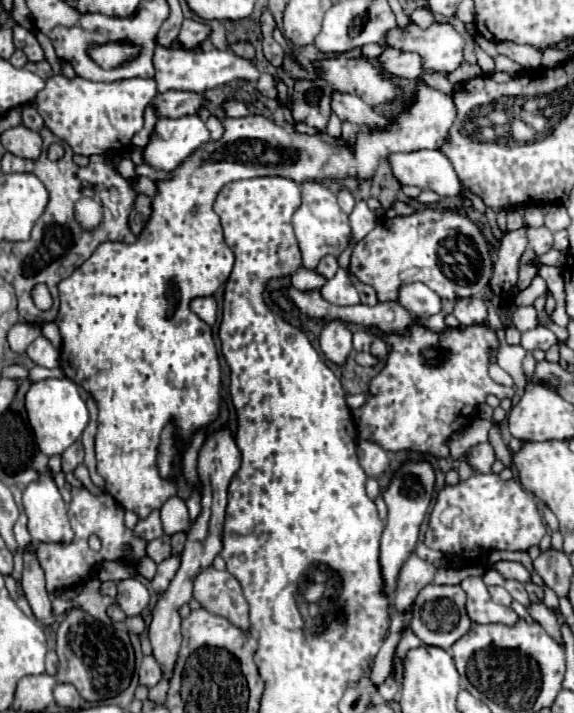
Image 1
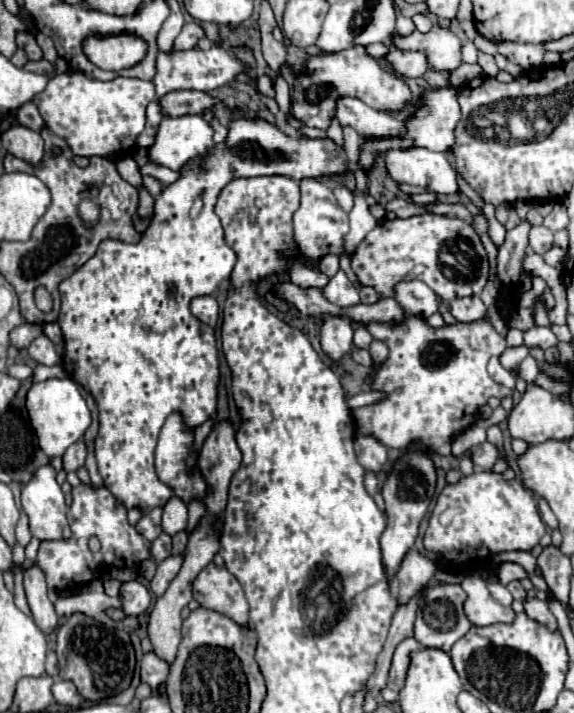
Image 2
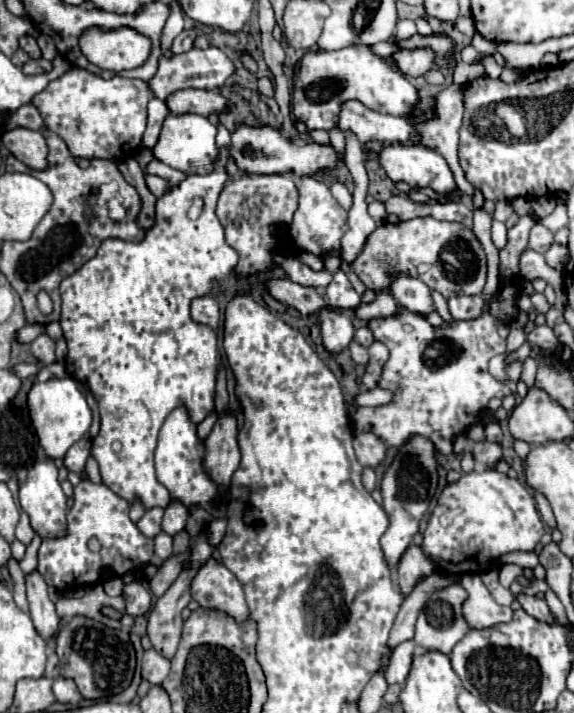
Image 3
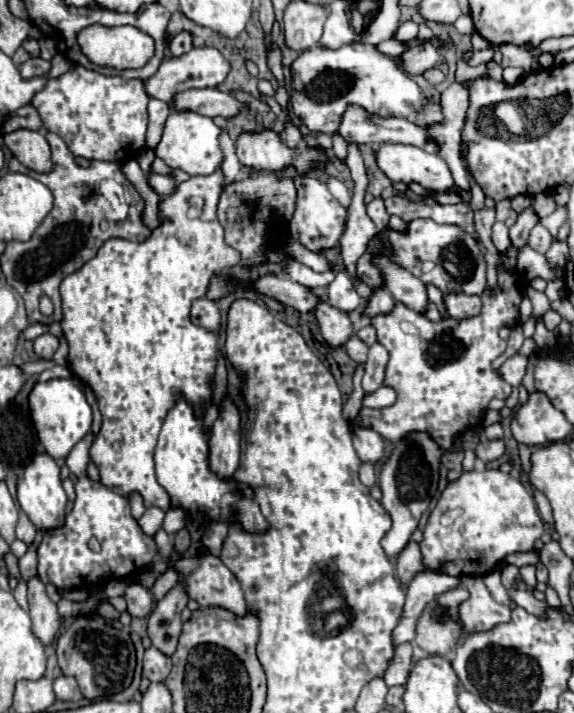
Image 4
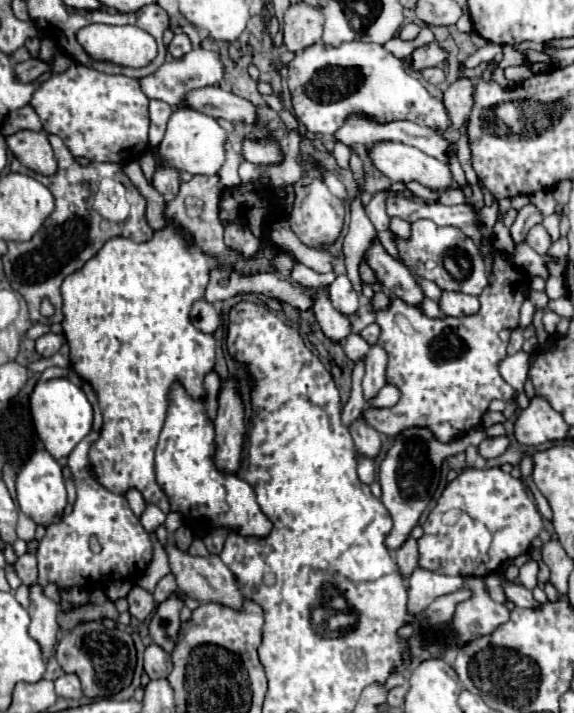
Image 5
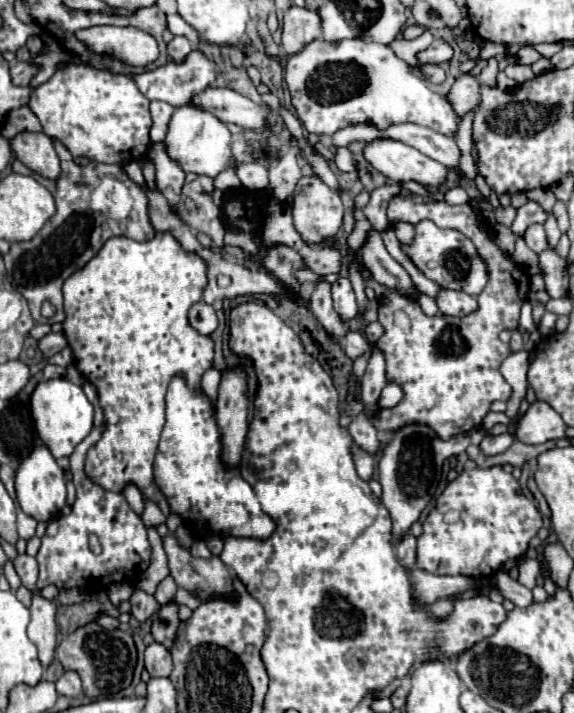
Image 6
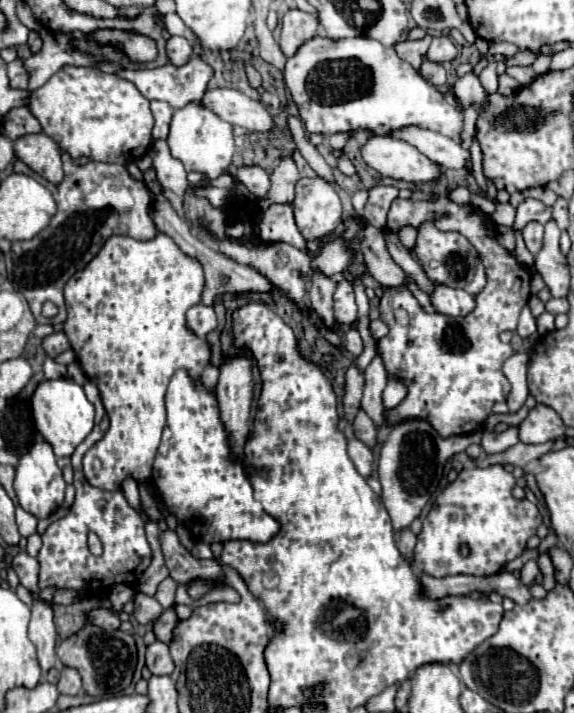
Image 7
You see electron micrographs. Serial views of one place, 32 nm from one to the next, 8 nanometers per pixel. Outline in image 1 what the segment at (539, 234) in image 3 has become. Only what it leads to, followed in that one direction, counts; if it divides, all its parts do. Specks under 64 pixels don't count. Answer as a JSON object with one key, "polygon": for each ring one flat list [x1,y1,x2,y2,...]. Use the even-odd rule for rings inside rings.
{"polygon":[[540,226,540,228,528,228,526,232,528,236,528,246,538,254,546,254,550,248,552,248,552,232,546,228,546,226]]}

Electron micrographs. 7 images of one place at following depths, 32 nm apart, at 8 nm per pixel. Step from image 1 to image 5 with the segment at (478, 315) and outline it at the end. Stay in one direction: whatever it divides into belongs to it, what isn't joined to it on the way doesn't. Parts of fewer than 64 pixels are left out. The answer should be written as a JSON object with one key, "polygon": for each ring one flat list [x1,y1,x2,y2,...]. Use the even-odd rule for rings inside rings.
{"polygon":[[442,292,440,310,446,316,470,316,480,310,480,302,476,296,468,296,462,292]]}

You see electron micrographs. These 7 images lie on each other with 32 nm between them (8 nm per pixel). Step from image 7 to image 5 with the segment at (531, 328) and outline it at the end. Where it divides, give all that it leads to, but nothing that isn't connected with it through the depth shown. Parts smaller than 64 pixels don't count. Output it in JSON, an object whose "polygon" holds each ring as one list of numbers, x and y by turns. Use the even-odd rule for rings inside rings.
{"polygon":[[526,298,524,304,522,304,522,310,520,310,520,326,526,328,526,326,532,322,532,316,534,316,534,306,532,306,532,302]]}

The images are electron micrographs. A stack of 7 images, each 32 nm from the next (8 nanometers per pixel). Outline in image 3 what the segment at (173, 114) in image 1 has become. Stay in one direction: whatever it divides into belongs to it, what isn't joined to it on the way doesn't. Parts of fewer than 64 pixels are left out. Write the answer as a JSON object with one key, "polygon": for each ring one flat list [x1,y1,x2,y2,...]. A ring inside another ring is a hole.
{"polygon":[[182,90,174,92,170,100,166,100,166,106,170,108,170,114,182,114,182,112,194,112,194,114,218,114,228,108,228,102,224,96,210,92,210,90]]}

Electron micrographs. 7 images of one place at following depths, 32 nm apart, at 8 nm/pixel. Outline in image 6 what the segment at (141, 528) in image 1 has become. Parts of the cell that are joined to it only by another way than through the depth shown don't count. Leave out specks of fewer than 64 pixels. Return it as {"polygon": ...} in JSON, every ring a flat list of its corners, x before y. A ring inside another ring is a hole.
{"polygon":[[146,500,146,508,142,512,142,522,146,524,146,528,152,528,152,526,158,526,158,524,166,522,166,516,160,512,160,508,154,502]]}

